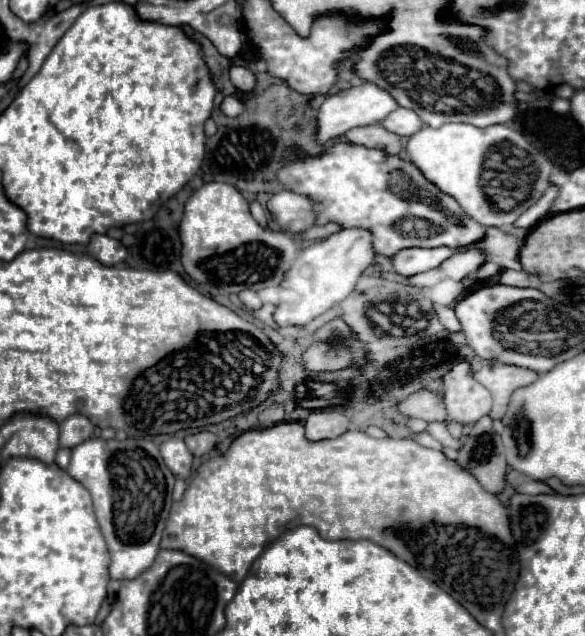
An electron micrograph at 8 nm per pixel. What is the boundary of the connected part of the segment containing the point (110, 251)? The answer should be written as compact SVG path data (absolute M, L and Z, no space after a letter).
M95 234L89 242L89 252L99 258L99 262L103 262L105 266L113 266L113 264L119 264L125 260L127 256L127 248L115 240L115 238L109 238L105 234Z

